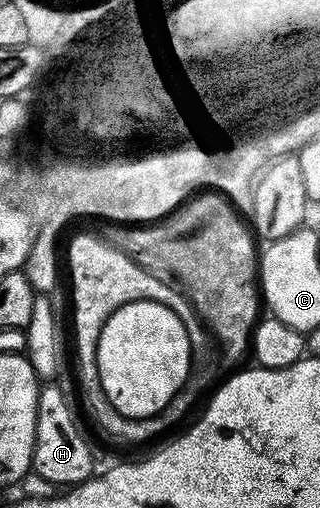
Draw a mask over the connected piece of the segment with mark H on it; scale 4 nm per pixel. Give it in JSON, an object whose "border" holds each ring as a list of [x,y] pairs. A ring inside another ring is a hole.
{"border":[[[55,384],[44,385],[37,397],[36,446],[32,469],[60,486],[76,486],[92,477],[95,470],[93,456],[86,440],[77,432],[66,398],[59,387],[51,385]]]}

